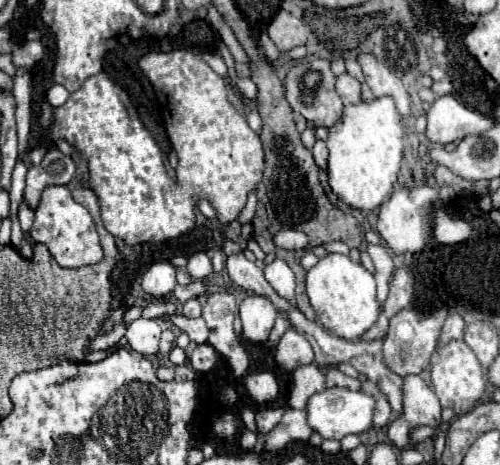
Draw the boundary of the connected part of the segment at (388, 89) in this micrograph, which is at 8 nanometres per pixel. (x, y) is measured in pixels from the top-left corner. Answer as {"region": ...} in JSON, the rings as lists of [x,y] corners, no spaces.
{"region":[[[366,53],[358,57],[358,63],[362,65],[366,85],[372,89],[374,97],[392,97],[396,101],[396,109],[402,115],[402,119],[408,119],[412,115],[410,95],[404,89],[404,83],[398,79],[394,71],[390,71],[386,65],[382,65],[374,55]]]}

